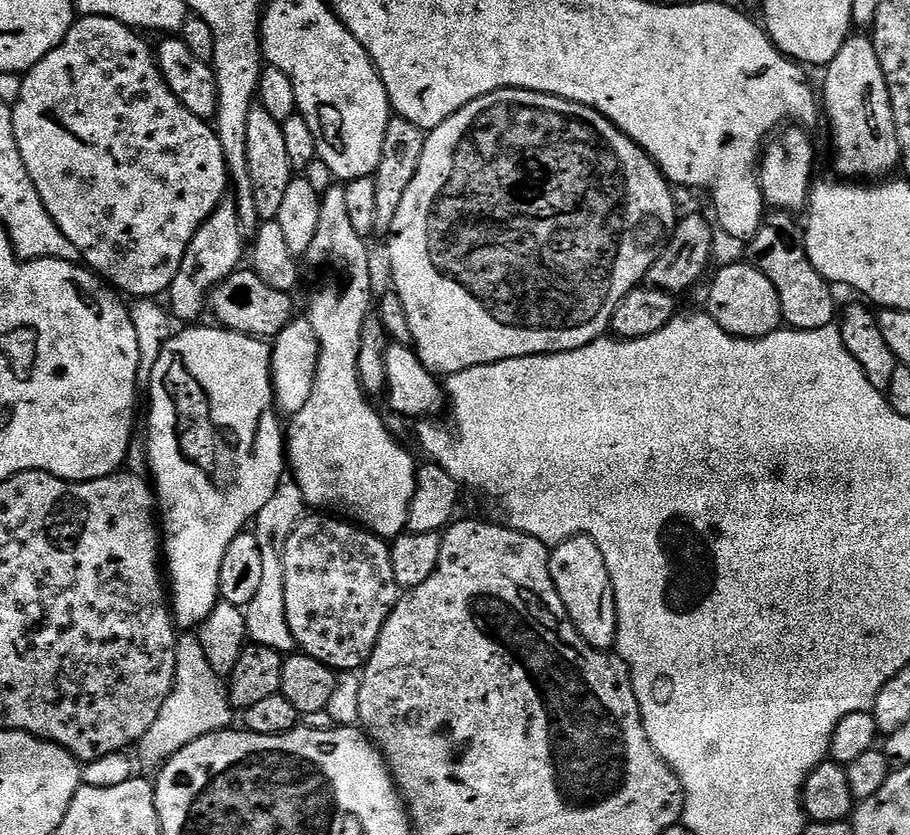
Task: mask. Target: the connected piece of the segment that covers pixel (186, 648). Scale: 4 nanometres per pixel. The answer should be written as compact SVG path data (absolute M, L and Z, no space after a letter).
M192 632L181 633L175 648L175 672L171 692L158 712L154 723L146 734L137 741L134 753L138 760L139 772L143 777L157 775L174 753L206 737L210 733L227 731L233 724L235 711L225 694L221 679L213 672L206 659L199 635Z

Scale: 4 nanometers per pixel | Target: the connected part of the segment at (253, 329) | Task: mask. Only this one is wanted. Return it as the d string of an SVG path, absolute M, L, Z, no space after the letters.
M237 270L212 291L210 312L216 315L215 323L221 328L257 338L275 338L294 319L292 299L282 290L270 290L256 272Z

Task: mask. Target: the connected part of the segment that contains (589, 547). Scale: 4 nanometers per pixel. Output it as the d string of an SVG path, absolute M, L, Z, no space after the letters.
M589 536L570 538L551 549L550 574L578 634L582 634L590 646L611 649L616 643L616 599L602 550L598 550Z

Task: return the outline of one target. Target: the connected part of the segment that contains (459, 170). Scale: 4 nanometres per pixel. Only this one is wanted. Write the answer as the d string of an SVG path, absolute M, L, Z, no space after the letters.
M503 88L497 92L486 94L474 102L470 102L462 110L458 110L446 122L442 122L437 128L431 129L424 137L424 149L422 150L422 162L418 162L418 174L414 174L414 182L410 182L405 196L402 197L402 206L398 206L398 214L394 214L392 231L387 237L388 260L392 263L392 280L394 291L402 298L402 306L406 306L406 318L410 318L410 334L412 344L416 349L418 358L426 366L426 370L436 373L437 377L447 378L456 372L477 368L483 364L497 364L503 360L513 360L523 356L553 356L556 352L573 352L587 344L593 344L595 340L601 339L609 331L614 310L647 277L650 266L658 258L660 249L668 242L669 235L676 226L678 211L676 212L676 200L672 197L673 185L669 184L658 165L637 146L629 136L618 126L614 126L598 110L590 106L582 106L578 102L563 100L557 96L547 96L541 92L531 92L521 88Z

